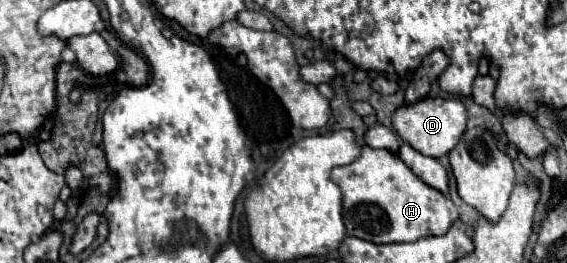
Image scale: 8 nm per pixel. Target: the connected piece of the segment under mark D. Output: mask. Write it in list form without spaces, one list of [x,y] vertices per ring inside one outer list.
[[[424,98],[418,100],[416,104],[402,106],[396,110],[394,120],[392,120],[394,130],[398,136],[408,142],[414,150],[418,150],[424,156],[430,158],[440,158],[446,156],[460,140],[460,136],[466,130],[466,108],[462,102],[454,100],[442,100],[442,98]]]

